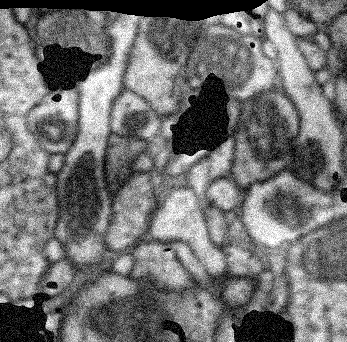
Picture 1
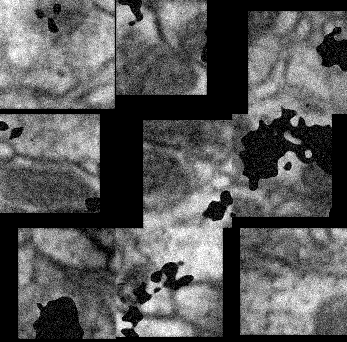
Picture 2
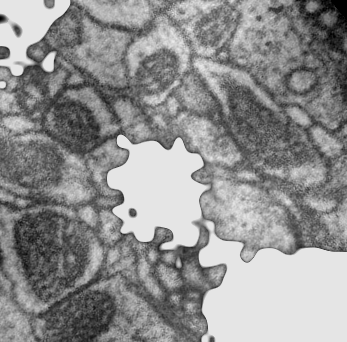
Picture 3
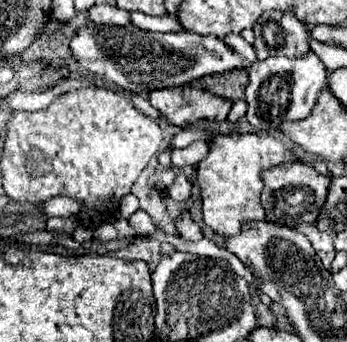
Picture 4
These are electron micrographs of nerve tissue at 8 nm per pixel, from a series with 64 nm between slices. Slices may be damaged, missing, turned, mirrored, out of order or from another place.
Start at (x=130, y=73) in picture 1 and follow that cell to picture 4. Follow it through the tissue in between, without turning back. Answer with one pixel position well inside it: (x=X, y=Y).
(x=339, y=135)

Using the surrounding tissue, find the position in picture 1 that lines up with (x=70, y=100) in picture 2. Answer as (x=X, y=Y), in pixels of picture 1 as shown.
(x=224, y=297)

